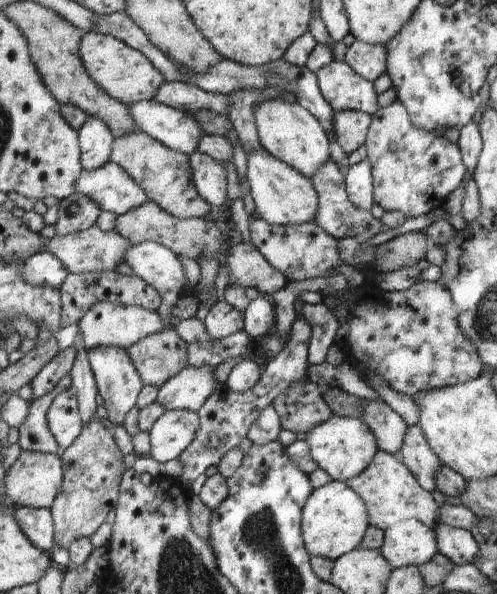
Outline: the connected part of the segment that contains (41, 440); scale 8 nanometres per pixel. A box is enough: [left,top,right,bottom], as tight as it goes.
[18,371,73,454]

